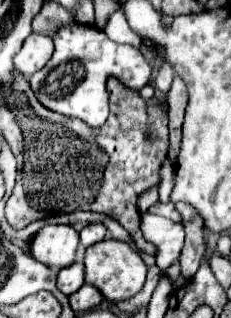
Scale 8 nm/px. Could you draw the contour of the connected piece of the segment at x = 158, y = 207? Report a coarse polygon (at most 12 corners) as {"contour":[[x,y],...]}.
{"contour":[[156,202],[150,206],[152,214],[180,222],[180,212],[172,202]]}

